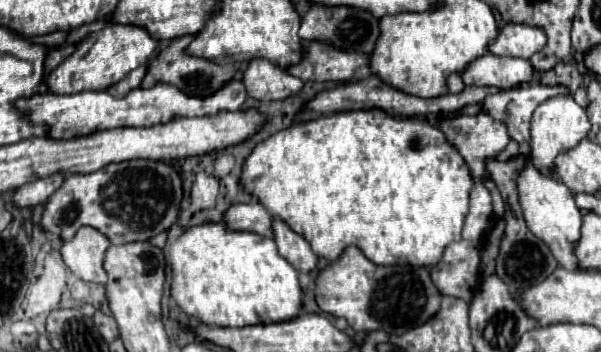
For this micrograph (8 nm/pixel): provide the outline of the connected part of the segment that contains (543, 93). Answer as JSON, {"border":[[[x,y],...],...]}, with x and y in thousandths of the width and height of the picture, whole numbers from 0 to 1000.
{"border":[[[885,227],[859,256],[832,256],[825,267],[812,267],[802,284],[802,318],[842,352],[845,386],[852,398],[875,409],[882,403],[882,335],[889,307],[905,284],[942,261],[945,256],[938,244],[902,244],[895,227]]]}

